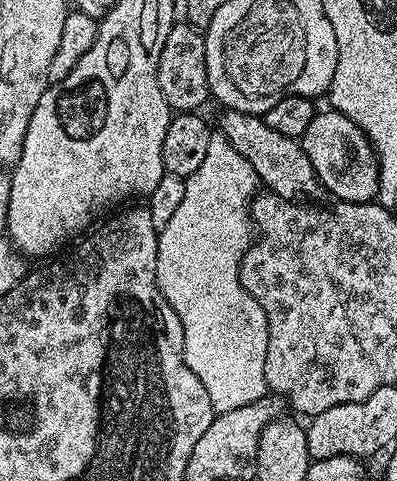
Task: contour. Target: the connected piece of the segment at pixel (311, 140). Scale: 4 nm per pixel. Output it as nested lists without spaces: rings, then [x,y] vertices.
[[[333,109],[319,110],[302,134],[301,145],[323,188],[343,203],[369,203],[378,197],[378,155],[370,138],[348,117]]]

